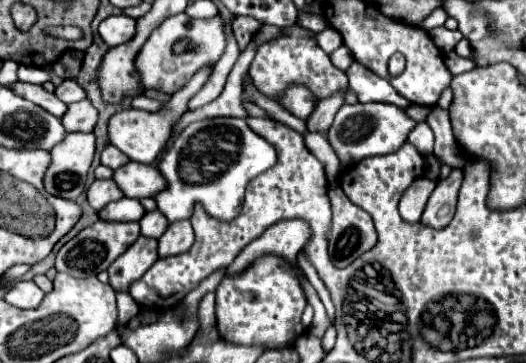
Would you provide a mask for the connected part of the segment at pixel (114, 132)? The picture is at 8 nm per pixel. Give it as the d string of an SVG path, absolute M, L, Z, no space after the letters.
M206 65L206 67L198 69L198 73L180 91L176 91L176 99L166 103L162 107L162 111L158 111L158 113L146 113L146 111L138 111L138 109L124 109L124 111L118 111L116 115L112 115L112 119L108 123L110 143L114 147L118 147L130 161L138 161L138 163L146 163L146 165L154 163L154 159L164 149L164 145L170 137L172 125L188 109L186 103L192 99L192 95L196 95L202 89L202 85L208 81L210 75L212 75L212 65Z

